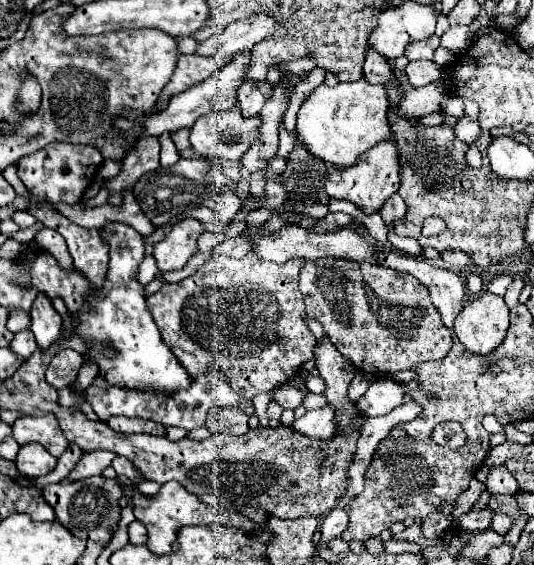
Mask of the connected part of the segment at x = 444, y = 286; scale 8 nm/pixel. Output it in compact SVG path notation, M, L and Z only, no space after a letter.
M382 250L382 264L388 268L394 268L398 272L412 274L422 284L426 284L434 306L442 314L444 324L446 326L454 324L454 318L462 310L464 296L466 296L466 286L460 282L460 278L454 272L436 268L426 260L416 260L416 258L404 256L404 254L384 252L384 250Z

